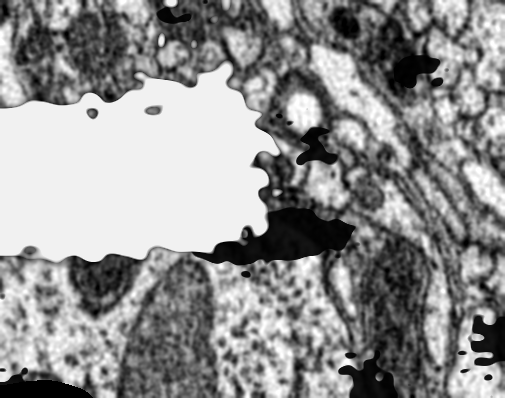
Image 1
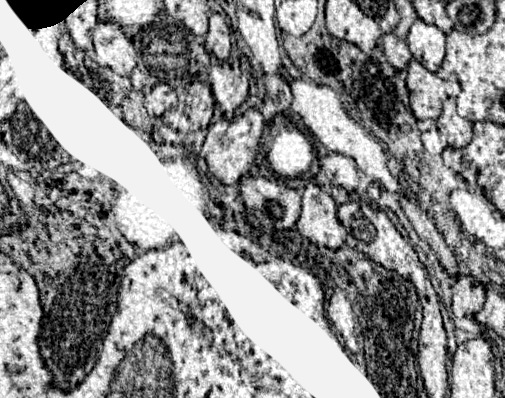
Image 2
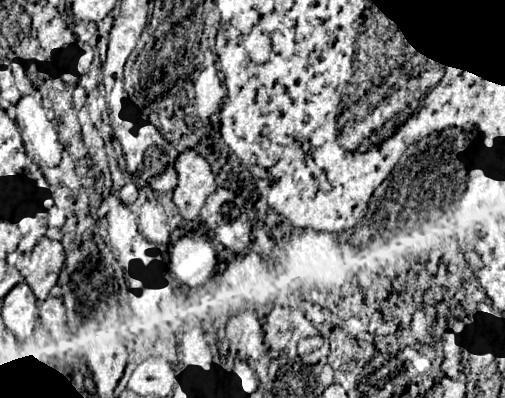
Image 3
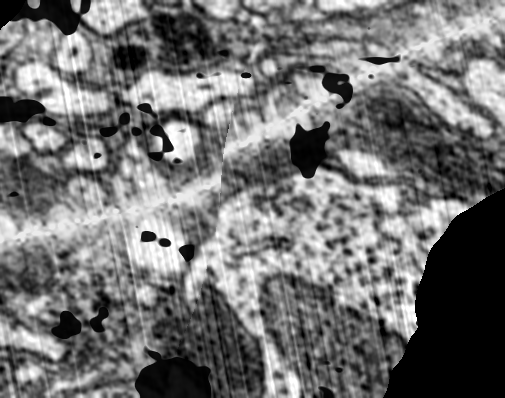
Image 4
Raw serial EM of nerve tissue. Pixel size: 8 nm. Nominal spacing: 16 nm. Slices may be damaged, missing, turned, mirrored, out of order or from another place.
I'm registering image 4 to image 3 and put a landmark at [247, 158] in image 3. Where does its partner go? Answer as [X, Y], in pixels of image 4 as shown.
[288, 182]

